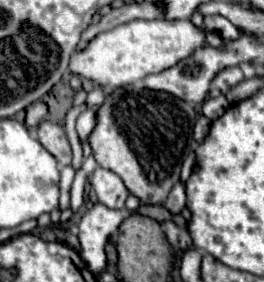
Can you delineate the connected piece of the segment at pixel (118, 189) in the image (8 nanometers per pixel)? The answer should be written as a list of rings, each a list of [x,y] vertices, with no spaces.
[[[96,168],[94,174],[90,176],[90,184],[98,196],[98,200],[112,208],[112,210],[122,210],[124,202],[128,198],[128,190],[124,186],[124,182],[110,170],[106,168]]]

